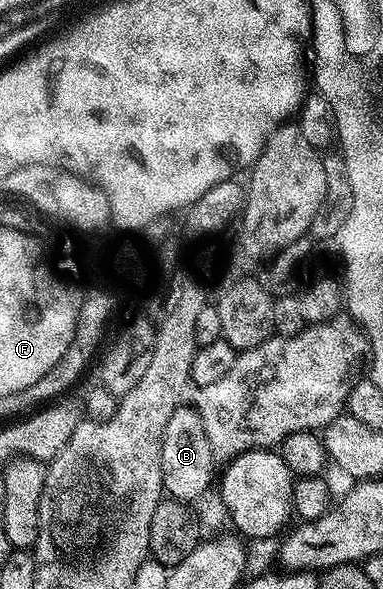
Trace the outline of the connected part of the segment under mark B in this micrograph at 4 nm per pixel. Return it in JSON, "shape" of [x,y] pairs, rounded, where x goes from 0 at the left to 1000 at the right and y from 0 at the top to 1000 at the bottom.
{"shape":[[[467,689],[436,715],[436,730],[426,730],[426,825],[428,840],[475,852],[507,852],[546,827],[559,827],[561,776],[551,764],[551,750],[540,747],[540,730],[530,727],[530,710],[512,691]]]}

